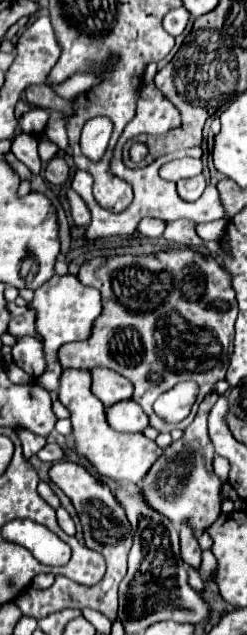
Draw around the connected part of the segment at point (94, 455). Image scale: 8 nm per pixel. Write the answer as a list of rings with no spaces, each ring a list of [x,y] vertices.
[[[65,368],[59,384],[59,400],[71,412],[75,450],[85,456],[99,470],[99,474],[105,474],[113,480],[125,478],[131,482],[141,482],[153,462],[163,454],[155,440],[149,440],[145,434],[123,434],[107,424],[105,406],[91,392],[91,370]]]

